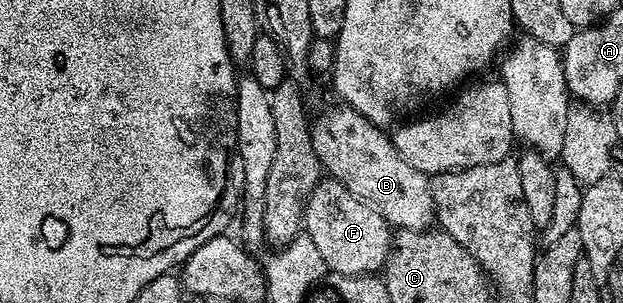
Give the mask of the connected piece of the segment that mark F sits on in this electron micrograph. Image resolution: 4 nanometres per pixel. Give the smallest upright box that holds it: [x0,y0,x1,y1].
[304,177,392,274]

